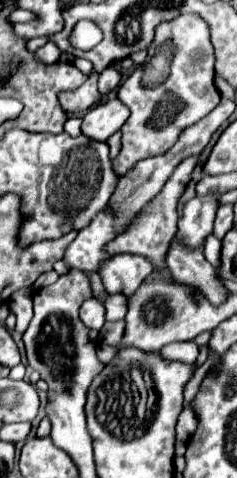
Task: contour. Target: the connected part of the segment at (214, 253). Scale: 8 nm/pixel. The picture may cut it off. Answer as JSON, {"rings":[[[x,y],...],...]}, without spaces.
{"rings":[[[213,234],[205,240],[203,252],[205,252],[205,258],[207,258],[215,268],[221,266],[221,242],[219,242]]]}

